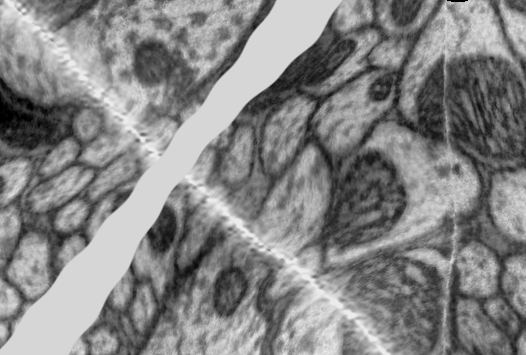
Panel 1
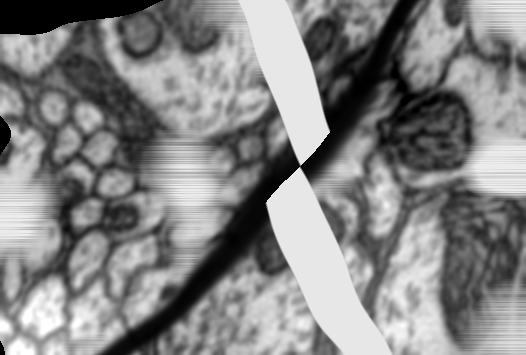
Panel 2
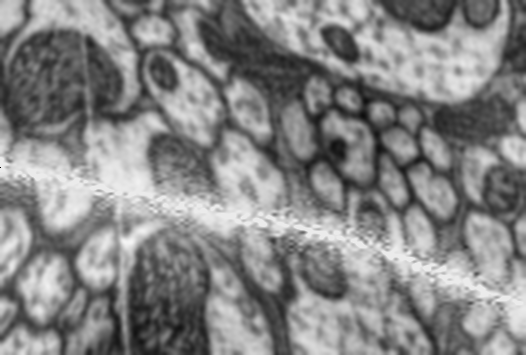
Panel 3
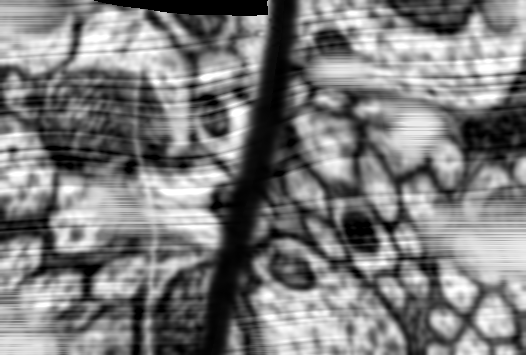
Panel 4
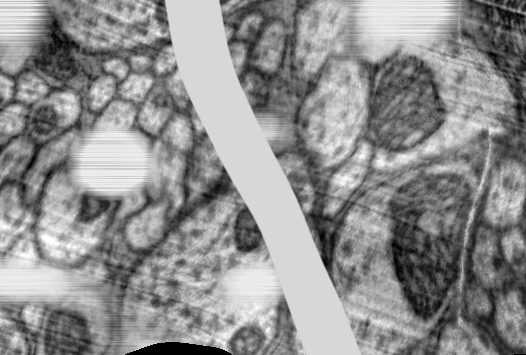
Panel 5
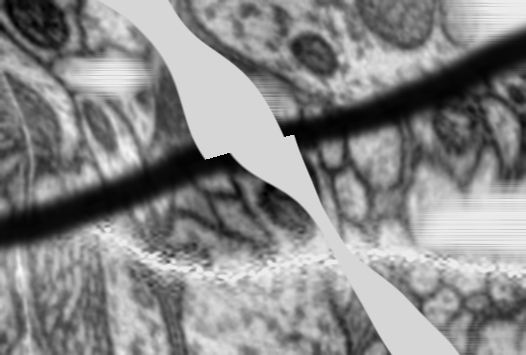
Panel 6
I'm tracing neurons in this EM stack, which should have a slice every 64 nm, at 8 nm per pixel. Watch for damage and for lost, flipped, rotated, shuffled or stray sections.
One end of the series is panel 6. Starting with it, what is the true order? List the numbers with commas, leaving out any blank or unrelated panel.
6, 3, 4, 1, 2, 5

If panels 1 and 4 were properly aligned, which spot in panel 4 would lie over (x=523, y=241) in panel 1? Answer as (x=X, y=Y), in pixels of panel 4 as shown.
(x=70, y=246)

